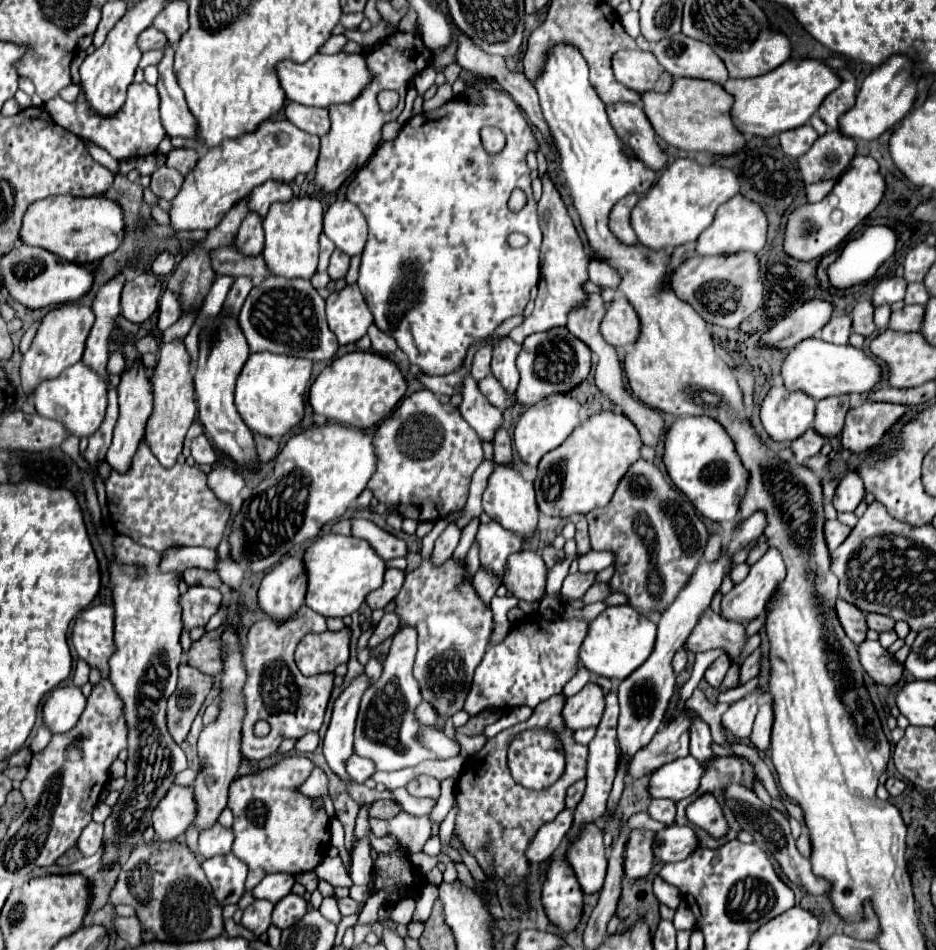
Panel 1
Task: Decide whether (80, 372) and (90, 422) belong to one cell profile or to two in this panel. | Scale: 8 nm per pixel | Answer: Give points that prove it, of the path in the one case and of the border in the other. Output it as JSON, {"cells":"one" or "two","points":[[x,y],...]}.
{"cells":"one","points":[[92,398]]}

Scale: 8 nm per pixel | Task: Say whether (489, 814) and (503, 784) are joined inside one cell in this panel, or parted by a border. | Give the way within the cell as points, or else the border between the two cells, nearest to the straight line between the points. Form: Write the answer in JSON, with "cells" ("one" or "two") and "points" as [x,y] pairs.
{"cells":"one","points":[[497,799]]}

